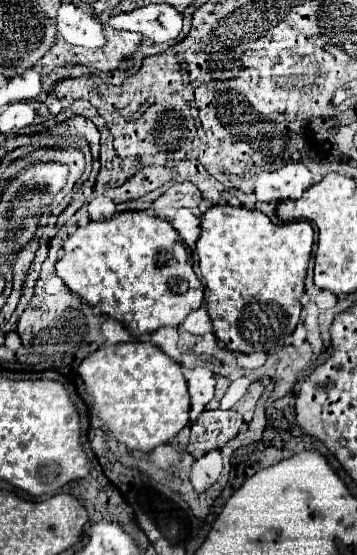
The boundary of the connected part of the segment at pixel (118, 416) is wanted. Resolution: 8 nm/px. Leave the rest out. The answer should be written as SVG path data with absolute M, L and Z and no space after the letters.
M133 340L100 346L80 362L78 374L84 380L86 392L94 398L106 430L130 450L150 452L170 442L188 424L190 398L180 364L152 342Z

